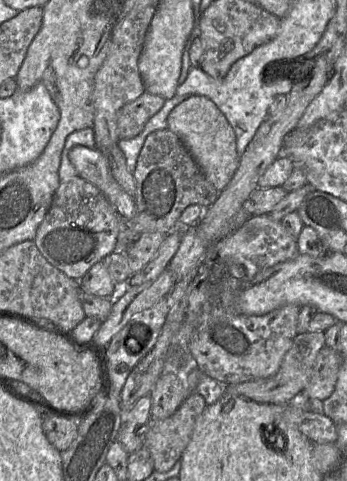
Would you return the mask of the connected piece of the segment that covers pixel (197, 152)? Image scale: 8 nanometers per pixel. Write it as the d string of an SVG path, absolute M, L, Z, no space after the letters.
M192 95L176 105L167 118L168 129L185 144L207 180L221 192L235 174L240 155L236 135L216 104L203 95Z

